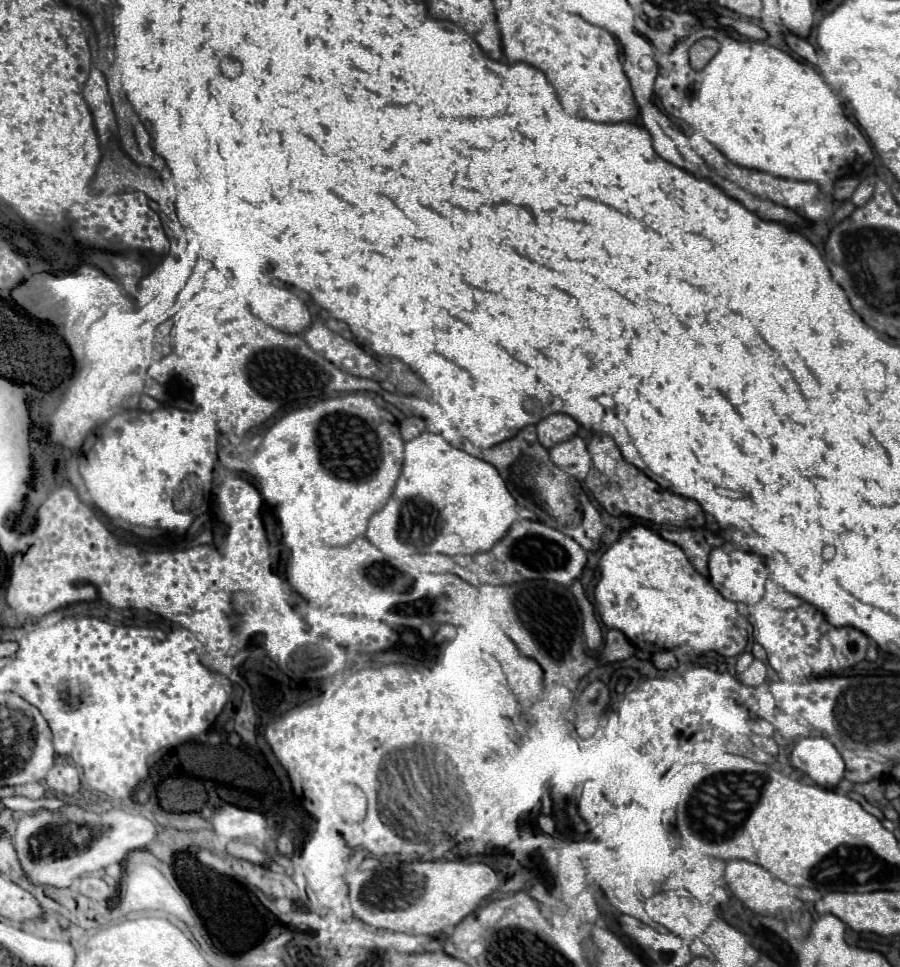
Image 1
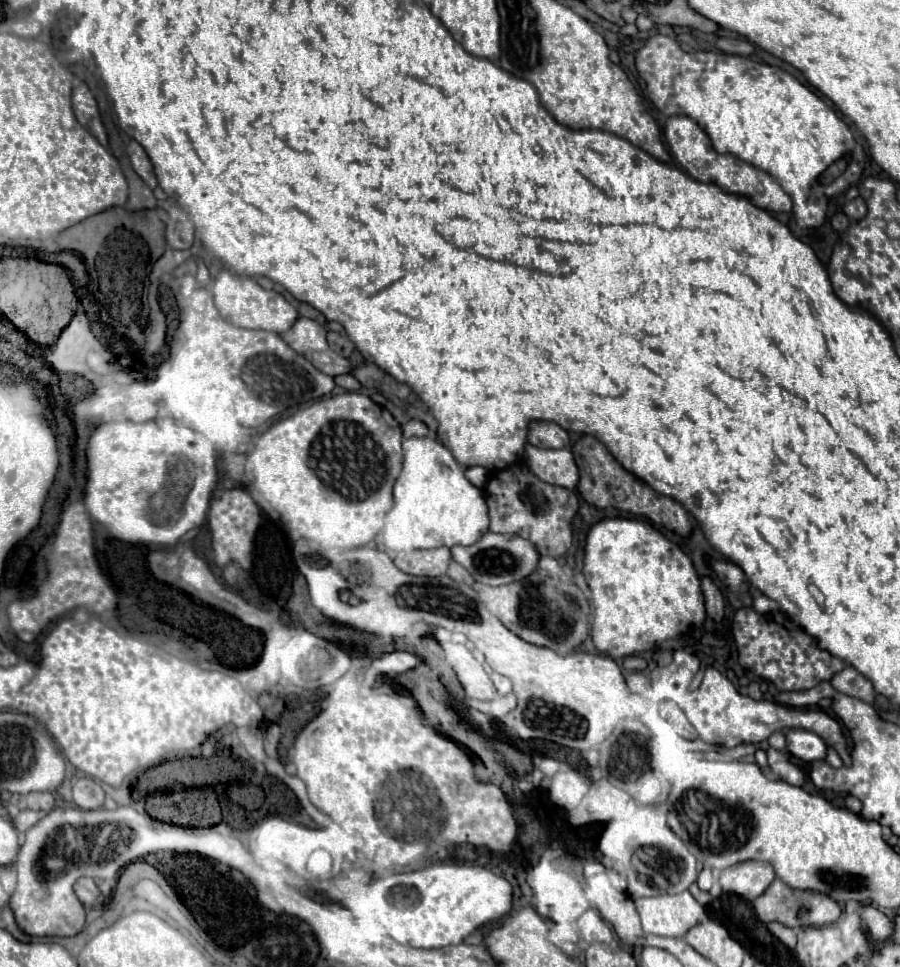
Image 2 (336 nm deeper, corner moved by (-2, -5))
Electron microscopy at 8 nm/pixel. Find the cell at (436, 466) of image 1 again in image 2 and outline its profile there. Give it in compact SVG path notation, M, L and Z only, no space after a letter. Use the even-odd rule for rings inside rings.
M409 437L403 441L403 471L395 481L393 499L393 509L385 515L381 531L381 543L389 553L437 545L473 545L477 537L489 531L483 491L467 481L451 449L437 439Z

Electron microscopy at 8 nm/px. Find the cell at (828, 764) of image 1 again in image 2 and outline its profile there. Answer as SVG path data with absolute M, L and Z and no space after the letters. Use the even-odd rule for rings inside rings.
M789 729L787 731L787 751L801 761L819 761L827 755L827 745L819 735L805 729Z

